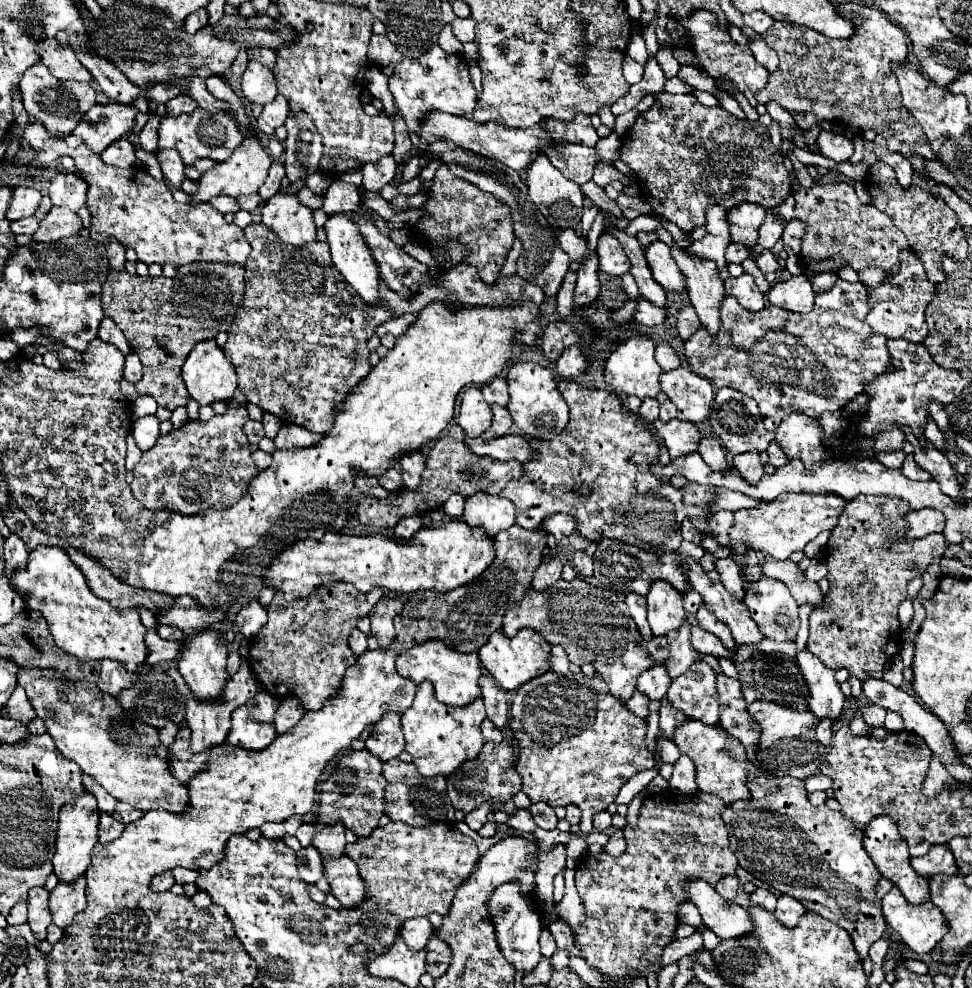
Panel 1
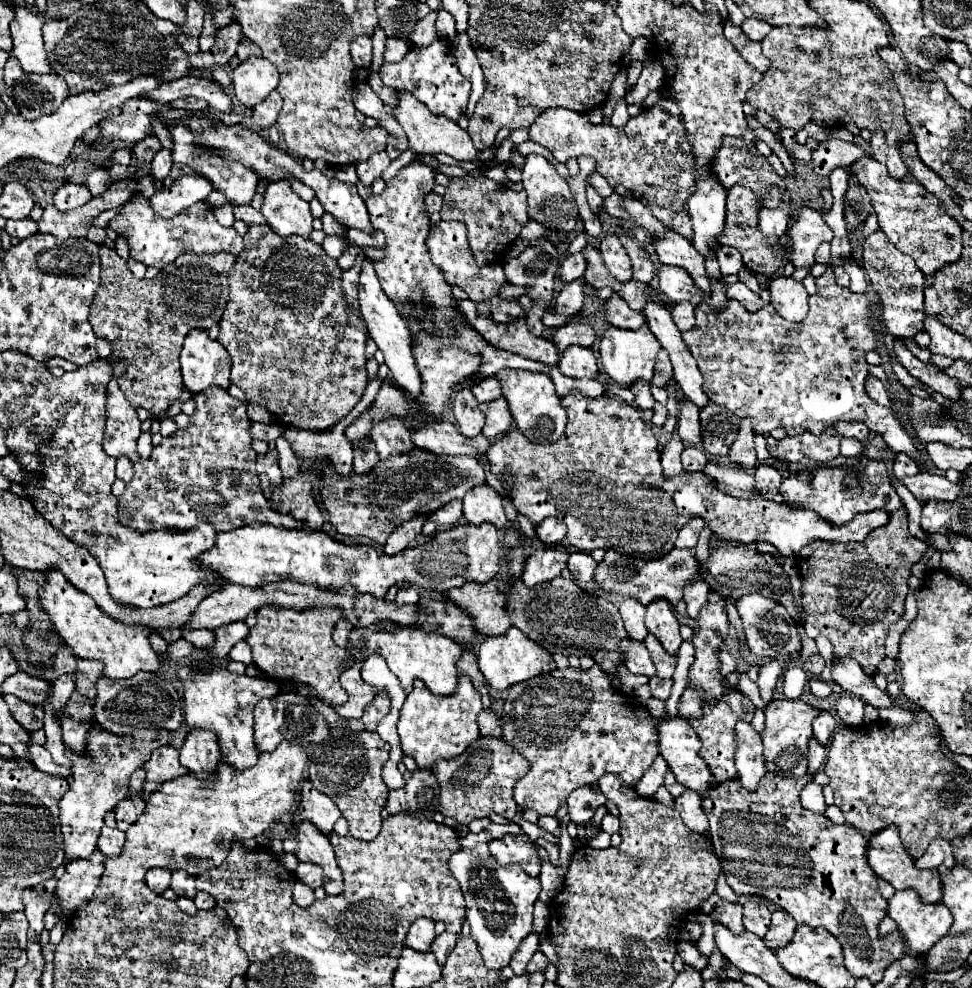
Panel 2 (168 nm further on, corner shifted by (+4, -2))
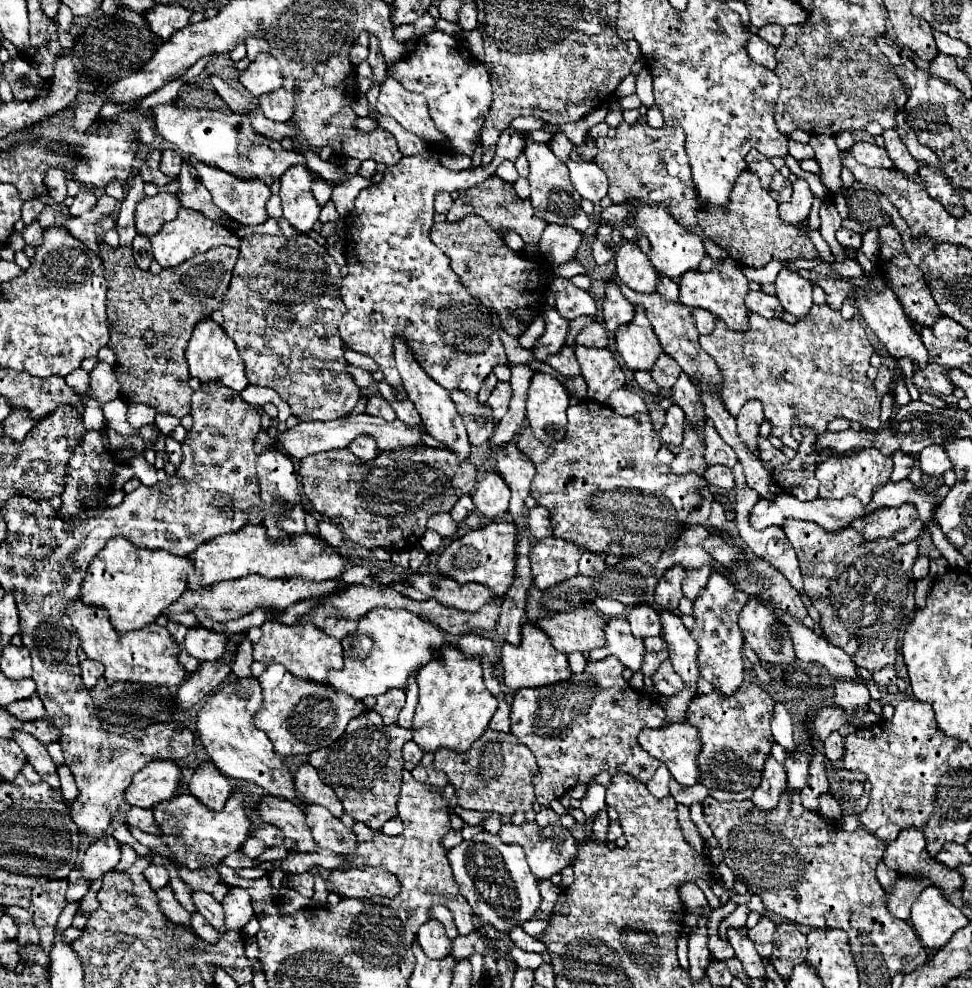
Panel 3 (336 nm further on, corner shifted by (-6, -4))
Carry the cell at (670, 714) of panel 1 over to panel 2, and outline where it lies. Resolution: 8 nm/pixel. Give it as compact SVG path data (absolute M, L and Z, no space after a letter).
M649 677L649 687L651 687L651 693L653 697L665 701L669 699L669 693L671 693L671 685L673 685L673 679L661 679L661 677Z

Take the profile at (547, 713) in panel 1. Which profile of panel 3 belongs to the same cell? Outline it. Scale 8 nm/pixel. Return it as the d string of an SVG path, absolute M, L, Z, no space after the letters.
M607 657L603 661L589 661L581 675L573 675L567 681L545 687L525 687L515 693L511 705L511 733L517 735L517 739L521 739L521 743L525 743L537 759L539 773L533 777L533 787L535 797L543 807L551 807L551 801L579 783L593 783L601 771L607 771L609 775L629 773L641 783L647 783L661 765L659 759L651 757L639 745L637 735L645 727L663 727L665 711L661 711L661 705L647 693L631 689L621 673L623 665L619 663L619 659Z

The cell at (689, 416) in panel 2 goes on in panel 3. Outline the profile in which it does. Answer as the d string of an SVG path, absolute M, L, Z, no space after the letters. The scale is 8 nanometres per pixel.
M685 373L679 375L677 383L671 389L671 399L673 399L673 403L677 403L685 411L687 419L691 421L691 425L695 429L703 427L705 413L701 407L701 397L697 395L697 387L693 387L689 375L685 375Z

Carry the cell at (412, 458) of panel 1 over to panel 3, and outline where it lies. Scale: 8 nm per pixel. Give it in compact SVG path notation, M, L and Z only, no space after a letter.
M379 393L369 395L369 403L367 403L367 411L365 413L376 417L383 417L384 420L389 422L392 422L397 417L395 411L391 409L391 405Z

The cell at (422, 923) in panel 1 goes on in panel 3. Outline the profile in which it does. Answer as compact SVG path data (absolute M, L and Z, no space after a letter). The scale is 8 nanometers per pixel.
M429 919L419 927L417 941L423 947L423 953L431 959L443 959L449 955L451 939L445 935L445 927L437 919Z

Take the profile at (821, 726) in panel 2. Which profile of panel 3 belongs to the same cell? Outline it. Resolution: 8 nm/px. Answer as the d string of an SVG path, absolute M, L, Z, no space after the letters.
M833 731L827 739L825 739L825 755L829 761L837 761L843 755L843 737L839 735L839 731Z

